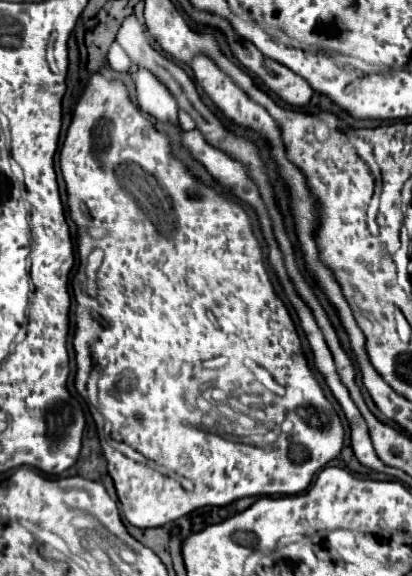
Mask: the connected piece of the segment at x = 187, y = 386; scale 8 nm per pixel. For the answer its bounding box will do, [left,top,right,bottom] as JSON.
[61,72,343,528]

